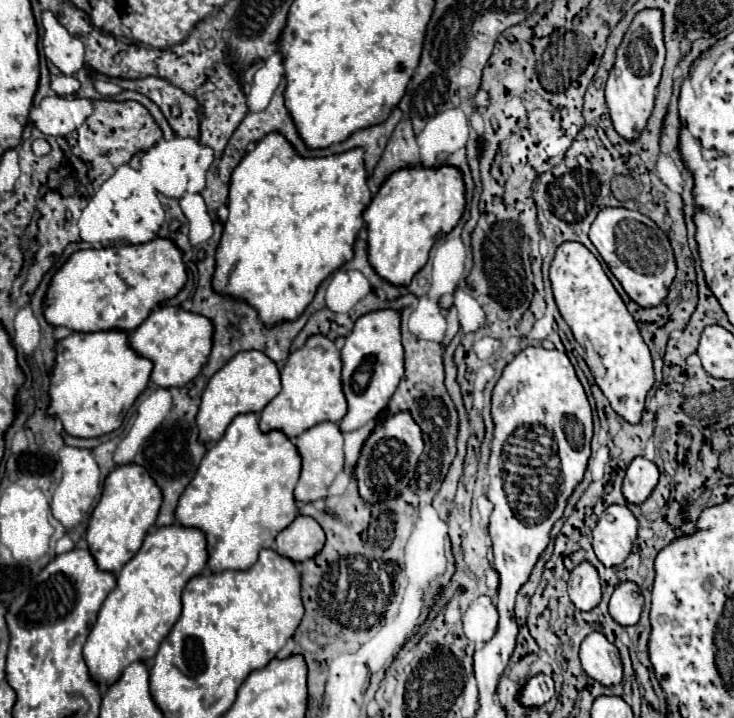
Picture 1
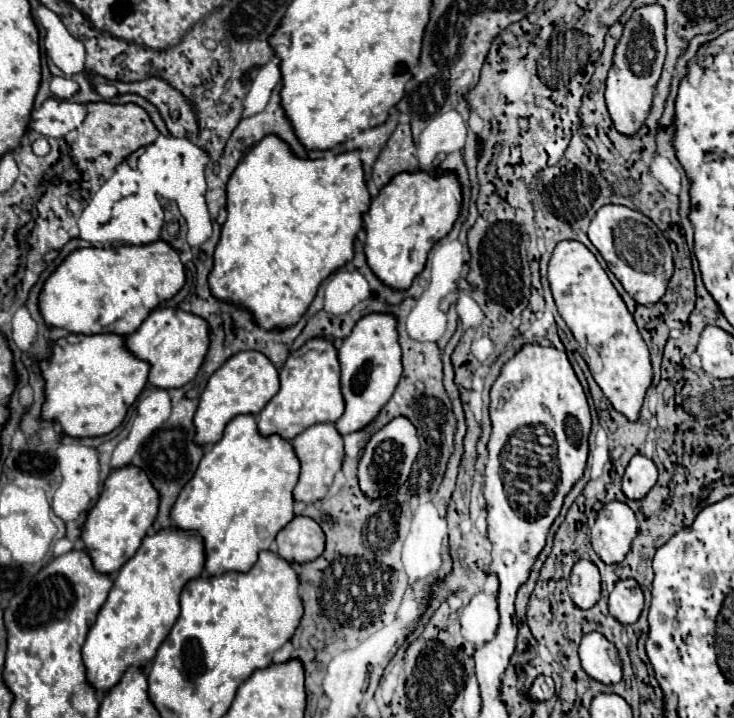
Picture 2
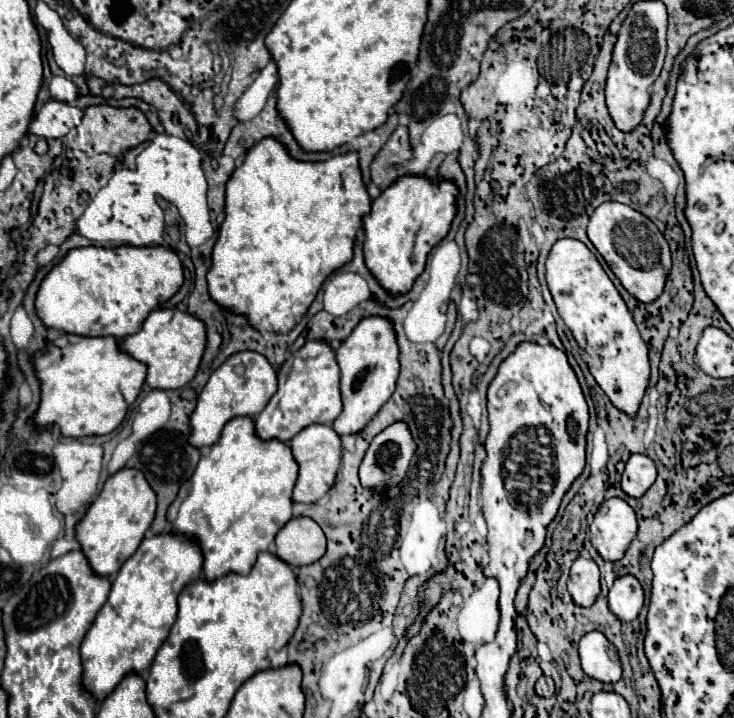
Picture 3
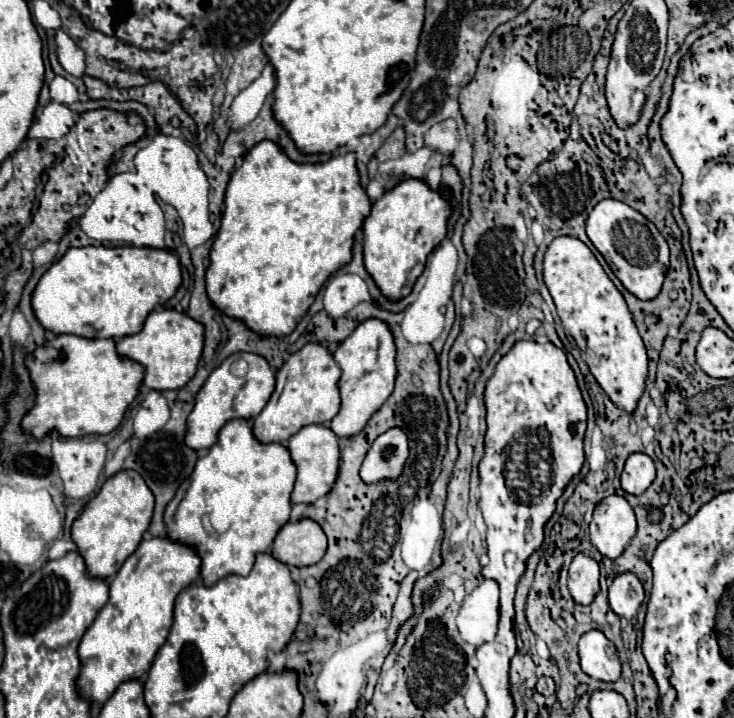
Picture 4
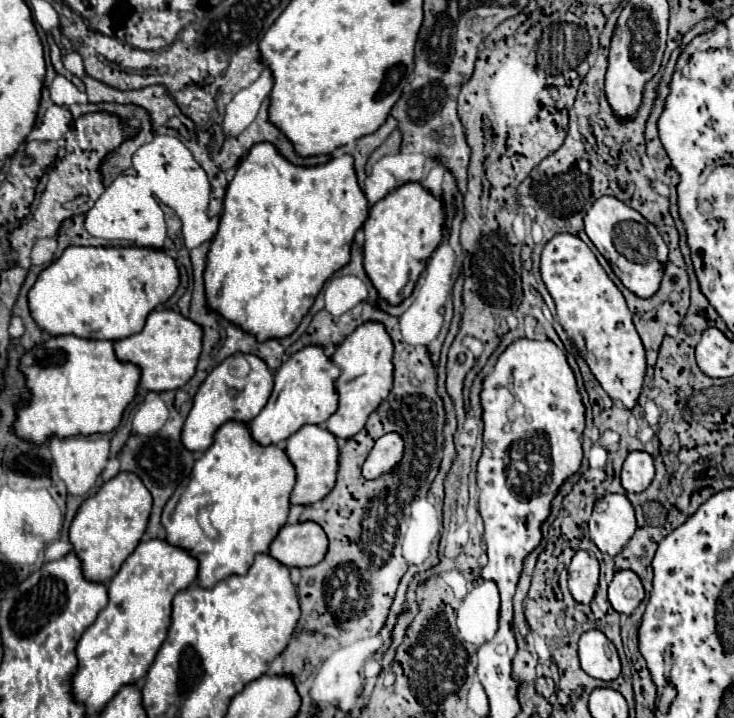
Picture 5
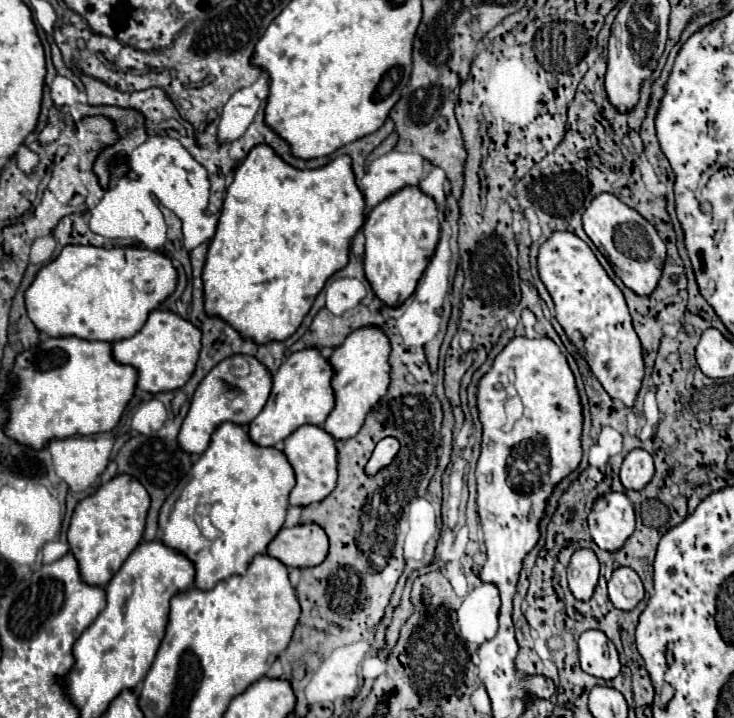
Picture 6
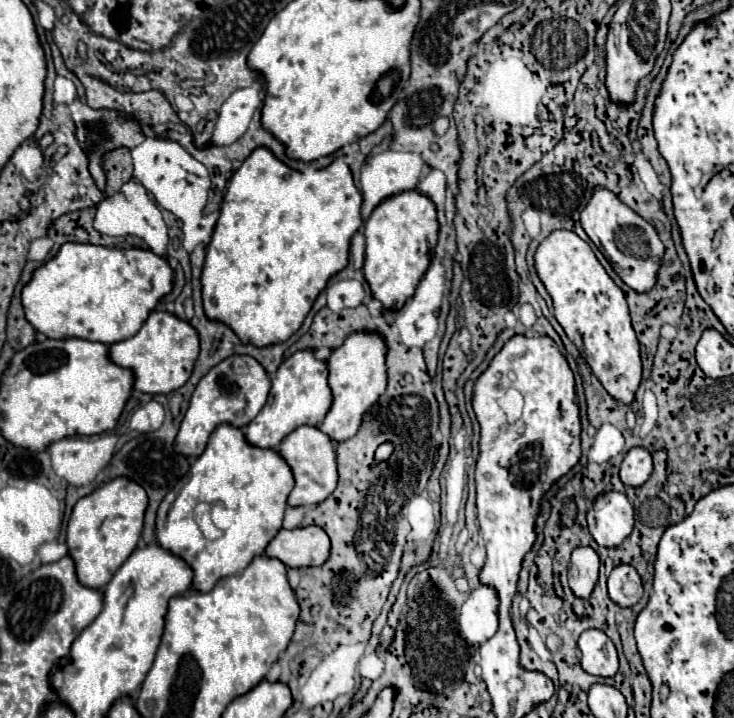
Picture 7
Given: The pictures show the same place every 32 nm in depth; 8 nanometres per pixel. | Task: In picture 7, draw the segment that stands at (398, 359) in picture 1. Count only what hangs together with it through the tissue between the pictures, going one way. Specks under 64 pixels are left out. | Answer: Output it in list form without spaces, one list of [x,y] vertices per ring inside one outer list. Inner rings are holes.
[[[372,330],[354,332],[346,338],[346,342],[340,348],[332,350],[332,356],[326,360],[326,364],[330,368],[328,384],[332,388],[334,400],[326,420],[318,426],[332,440],[342,442],[352,438],[358,432],[368,408],[386,392],[386,384],[388,384],[386,352],[388,348],[386,348],[384,336]]]

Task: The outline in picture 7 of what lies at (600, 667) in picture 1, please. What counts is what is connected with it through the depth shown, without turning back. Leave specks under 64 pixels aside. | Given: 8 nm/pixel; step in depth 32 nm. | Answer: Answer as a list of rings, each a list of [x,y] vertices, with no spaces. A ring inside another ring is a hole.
[[[584,630],[578,640],[582,658],[580,664],[584,672],[612,678],[618,672],[618,654],[612,640],[602,630]]]

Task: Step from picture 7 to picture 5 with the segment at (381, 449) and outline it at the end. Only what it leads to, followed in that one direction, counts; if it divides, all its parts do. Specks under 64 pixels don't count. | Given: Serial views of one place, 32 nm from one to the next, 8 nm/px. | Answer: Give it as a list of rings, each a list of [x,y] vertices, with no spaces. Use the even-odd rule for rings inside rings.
[[[388,432],[374,442],[364,466],[362,476],[366,480],[376,480],[384,474],[394,472],[404,458],[404,438],[398,432]]]

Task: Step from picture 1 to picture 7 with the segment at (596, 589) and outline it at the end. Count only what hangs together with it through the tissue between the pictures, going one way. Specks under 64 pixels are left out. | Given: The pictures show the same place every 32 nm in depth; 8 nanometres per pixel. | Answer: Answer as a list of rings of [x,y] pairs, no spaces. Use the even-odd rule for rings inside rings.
[[[576,548],[568,566],[570,590],[578,598],[588,598],[598,582],[598,554],[592,548]]]

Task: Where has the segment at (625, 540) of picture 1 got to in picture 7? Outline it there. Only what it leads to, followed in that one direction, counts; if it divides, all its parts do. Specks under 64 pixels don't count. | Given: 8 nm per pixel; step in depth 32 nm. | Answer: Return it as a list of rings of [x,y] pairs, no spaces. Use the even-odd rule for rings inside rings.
[[[606,492],[598,496],[588,512],[588,528],[598,546],[620,546],[634,530],[634,508],[626,494]]]

